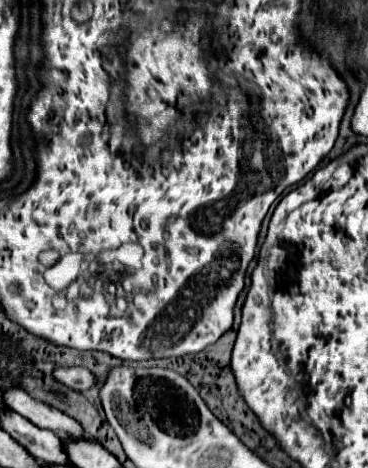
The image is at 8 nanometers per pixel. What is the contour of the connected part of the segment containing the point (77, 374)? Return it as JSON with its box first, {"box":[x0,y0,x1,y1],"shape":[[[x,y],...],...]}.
{"box":[55,367,97,391],"shape":[[[69,367],[69,369],[55,369],[57,381],[63,385],[75,389],[75,391],[87,391],[97,383],[97,377],[85,369],[85,367]]]}

